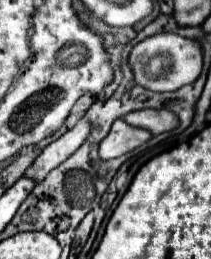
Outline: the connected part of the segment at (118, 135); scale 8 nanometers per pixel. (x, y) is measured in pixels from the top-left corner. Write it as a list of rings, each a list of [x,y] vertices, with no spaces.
[[[120,118],[120,120],[116,120],[112,124],[110,134],[102,140],[102,144],[100,144],[100,156],[102,156],[102,160],[118,158],[118,156],[122,156],[122,154],[126,154],[126,152],[142,146],[150,138],[152,138],[152,134],[148,130],[130,126],[130,124],[126,124]]]

